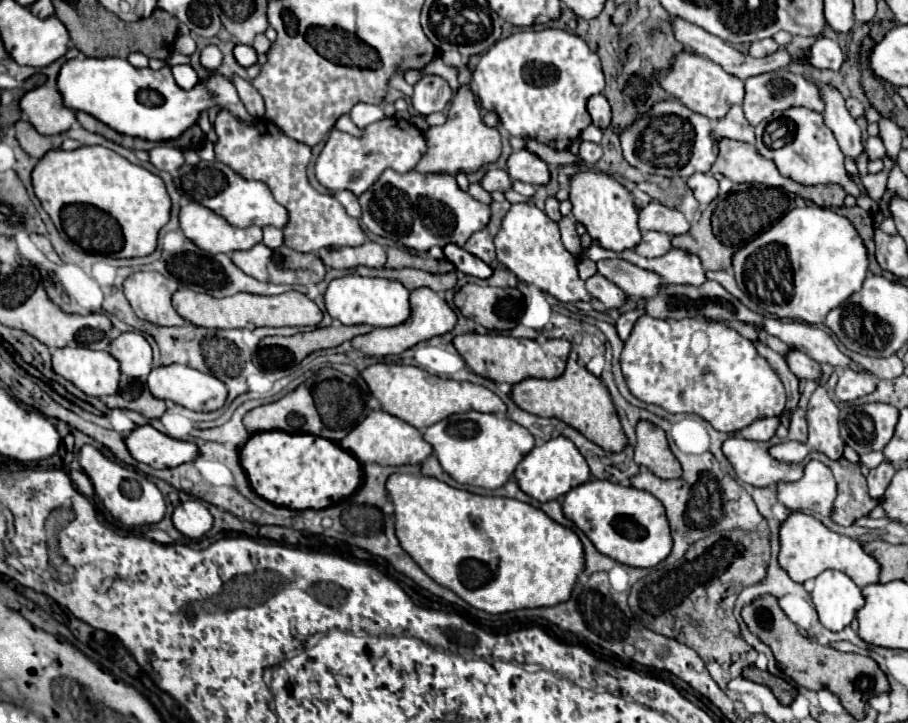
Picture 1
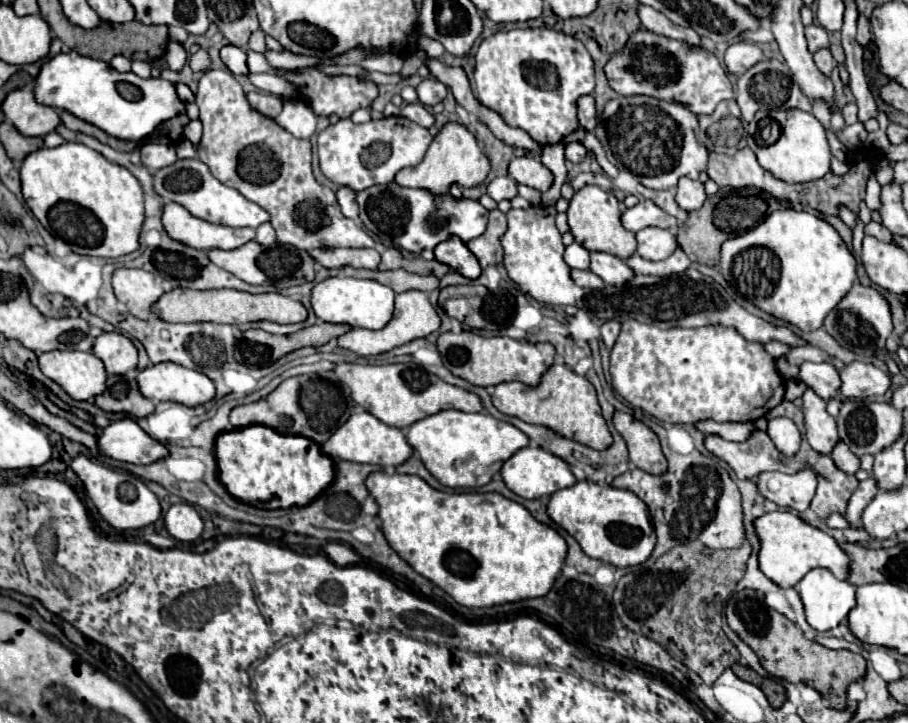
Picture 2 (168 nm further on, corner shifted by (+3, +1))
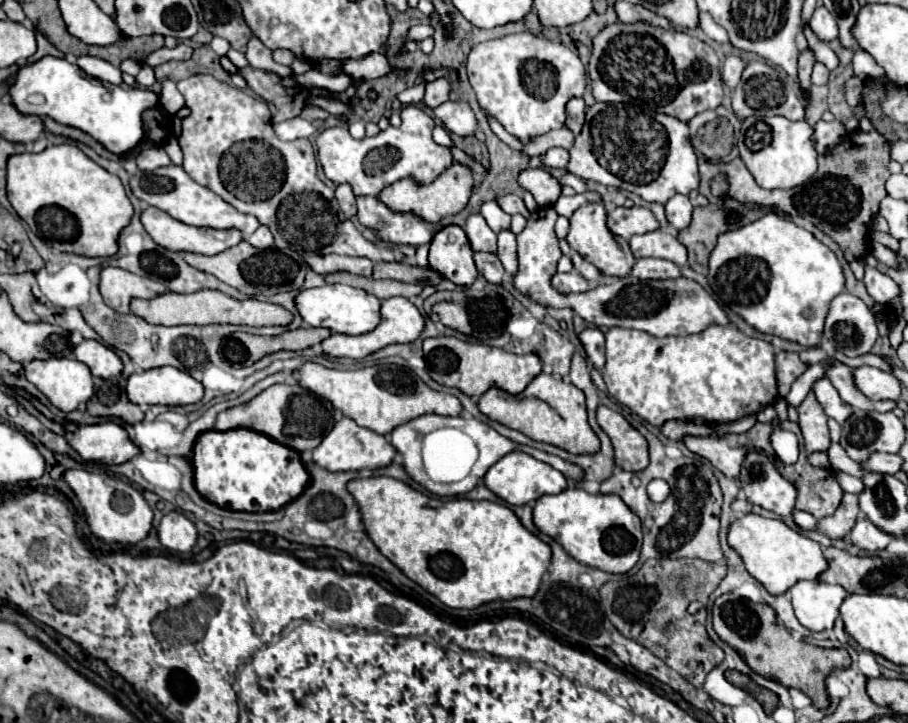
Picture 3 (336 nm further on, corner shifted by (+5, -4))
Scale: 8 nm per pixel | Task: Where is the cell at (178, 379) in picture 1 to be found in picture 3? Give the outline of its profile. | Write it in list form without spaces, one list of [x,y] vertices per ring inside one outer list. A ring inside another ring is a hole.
[[[157,367],[133,373],[127,379],[127,397],[135,405],[189,405],[201,401],[203,385],[179,369]]]

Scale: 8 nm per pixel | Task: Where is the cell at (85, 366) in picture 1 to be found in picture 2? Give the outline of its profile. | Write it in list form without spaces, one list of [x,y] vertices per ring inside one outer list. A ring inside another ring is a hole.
[[[53,350],[39,356],[41,372],[55,380],[75,400],[91,400],[107,390],[107,370],[101,358],[81,350]]]

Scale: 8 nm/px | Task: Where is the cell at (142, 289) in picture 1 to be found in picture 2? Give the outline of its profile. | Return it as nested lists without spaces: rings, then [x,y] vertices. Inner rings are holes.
[[[119,268],[113,274],[113,290],[115,290],[117,300],[123,302],[133,316],[141,320],[149,320],[151,306],[165,292],[173,290],[173,286],[171,282],[147,270]]]

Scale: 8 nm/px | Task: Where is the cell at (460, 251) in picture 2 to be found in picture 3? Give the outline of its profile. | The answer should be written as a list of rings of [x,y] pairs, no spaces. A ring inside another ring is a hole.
[[[449,225],[433,235],[429,243],[429,269],[461,287],[469,287],[475,281],[473,249],[461,227]]]

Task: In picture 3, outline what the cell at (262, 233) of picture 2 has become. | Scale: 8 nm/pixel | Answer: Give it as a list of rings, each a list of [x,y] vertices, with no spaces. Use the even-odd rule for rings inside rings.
[[[259,225],[259,229],[249,237],[249,243],[257,249],[269,249],[273,245],[273,235],[265,225]]]

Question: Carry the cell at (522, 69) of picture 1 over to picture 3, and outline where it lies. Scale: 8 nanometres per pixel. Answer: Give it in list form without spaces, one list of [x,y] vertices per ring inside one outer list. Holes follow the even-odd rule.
[[[531,33],[505,35],[475,45],[467,59],[467,75],[479,105],[495,117],[507,133],[521,141],[563,127],[567,101],[581,97],[587,85],[587,73],[577,53]]]

